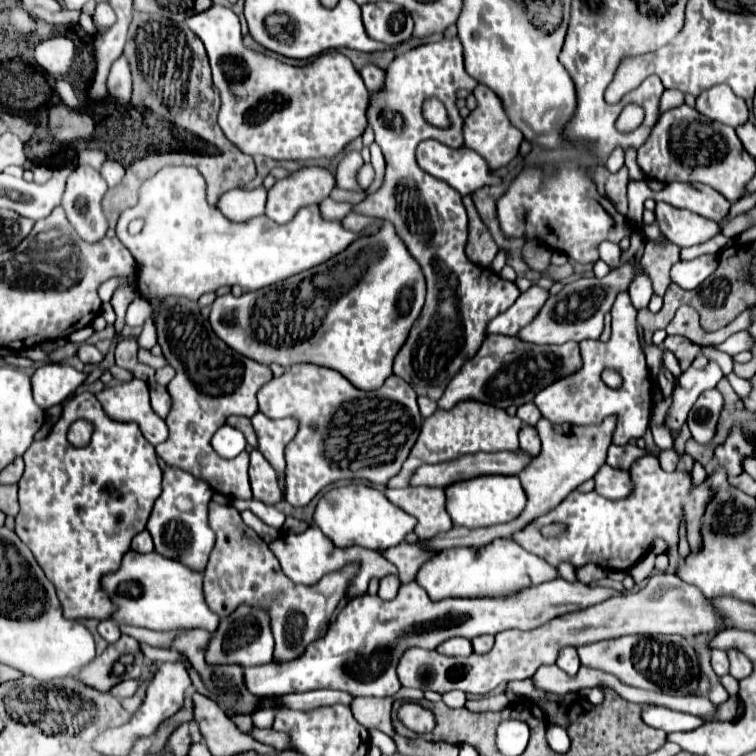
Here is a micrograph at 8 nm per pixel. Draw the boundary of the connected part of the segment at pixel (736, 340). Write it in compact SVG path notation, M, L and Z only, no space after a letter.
M743 330L743 332L737 332L737 334L729 336L723 344L713 346L713 348L715 348L715 350L721 350L721 352L725 352L725 354L729 354L729 356L735 356L735 354L739 354L739 352L743 352L743 350L749 348L749 336L747 336L745 330Z

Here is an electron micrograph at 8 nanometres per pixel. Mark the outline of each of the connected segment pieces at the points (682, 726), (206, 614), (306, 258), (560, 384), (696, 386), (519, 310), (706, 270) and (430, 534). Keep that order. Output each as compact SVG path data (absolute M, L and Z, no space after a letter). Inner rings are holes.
M643 706L641 718L647 726L651 728L659 728L665 732L691 732L697 726L703 726L703 720L685 712L675 712L669 708L661 708L661 706Z
M129 550L117 574L105 578L105 590L117 602L117 624L141 626L149 630L217 630L219 616L209 610L203 600L203 572L195 572L185 564L165 558L157 552L137 554Z
M165 166L161 168L153 178L149 178L141 192L139 202L125 210L117 224L117 238L131 250L131 254L137 260L139 274L137 274L137 288L147 298L165 298L165 296L185 296L189 300L199 300L205 292L215 292L221 286L235 286L239 284L243 290L261 290L265 286L271 286L275 282L287 280L299 272L305 272L309 268L315 268L343 250L351 246L355 240L363 236L375 234L383 226L381 220L373 222L363 232L351 232L343 228L341 220L325 220L319 212L317 204L303 206L293 222L285 226L277 226L275 222L269 222L267 216L253 218L245 224L233 224L229 222L215 206L207 204L205 198L205 180L199 174L197 168L191 166ZM133 220L141 220L143 228L139 234L129 232L129 224Z
M621 292L617 296L611 308L611 316L611 340L605 344L599 340L583 340L579 344L583 366L577 372L559 378L557 382L543 388L533 402L541 410L541 414L553 424L567 422L575 426L591 426L601 424L607 416L615 416L617 430L613 432L613 444L625 446L631 438L641 438L649 428L649 418L653 410L653 380L639 344L639 334L635 326L637 310L631 304L627 292ZM605 368L615 368L623 376L623 386L619 390L611 390L603 384L601 372Z
M709 362L701 370L689 368L687 372L683 372L679 378L679 386L673 390L673 406L667 414L665 426L669 426L671 432L677 432L679 426L687 420L687 414L697 402L697 398L705 390L715 388L721 378L723 378L723 372L717 362Z
M531 286L527 292L523 292L515 304L505 310L503 314L495 316L487 326L489 334L501 334L501 336L515 336L517 330L527 326L531 318L537 314L537 310L545 304L547 290L541 290L539 286Z
M705 254L695 260L680 260L671 268L671 280L685 290L699 288L717 268L717 254Z
M403 488L403 490L385 490L385 496L389 502L405 510L407 514L417 518L415 534L421 540L431 540L437 534L449 532L453 528L451 516L447 512L447 498L445 490L413 490L413 488Z

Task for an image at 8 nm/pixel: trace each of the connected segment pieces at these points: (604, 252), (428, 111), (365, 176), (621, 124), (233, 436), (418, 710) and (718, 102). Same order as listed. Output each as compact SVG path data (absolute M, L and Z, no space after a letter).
M601 242L599 244L599 256L603 262L607 262L611 266L611 270L617 270L621 266L621 248L613 242Z
M429 98L425 104L423 104L423 116L425 120L435 126L435 128L441 128L441 130L447 130L451 126L449 122L449 114L445 110L445 106L437 100L437 98Z
M365 164L365 166L361 168L361 172L359 172L359 184L361 184L361 188L363 188L363 190L367 190L367 188L371 186L373 178L375 178L373 166L371 166L371 164Z
M625 106L625 110L621 112L621 116L617 120L617 128L619 130L633 130L633 126L641 124L643 116L645 116L645 112L641 110L641 106Z
M225 424L215 432L211 446L221 458L231 460L247 448L247 442L245 442L245 436L241 432L237 432L237 428L231 428L229 424Z
M405 701L398 710L398 718L404 726L417 732L417 734L423 734L423 732L431 732L433 730L433 720L431 720L431 726L429 726L429 710L425 710L417 702Z
M713 86L713 90L705 90L701 98L697 98L697 112L705 114L713 122L721 122L727 126L743 126L749 120L749 110L743 98L737 98L729 86Z

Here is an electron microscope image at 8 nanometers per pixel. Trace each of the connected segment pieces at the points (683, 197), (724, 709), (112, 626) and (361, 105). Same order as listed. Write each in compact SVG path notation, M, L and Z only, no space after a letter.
M671 182L661 192L655 192L653 200L663 200L675 208L695 212L703 218L721 222L727 218L731 204L713 188L701 184Z
M731 696L725 704L719 706L719 718L721 720L735 720L735 718L739 718L739 714L741 714L741 708L739 708L737 696Z
M103 620L103 622L99 624L99 634L101 634L109 644L117 642L119 636L121 636L121 632L119 632L119 628L117 628L117 624L115 624L113 620Z
M211 6L205 14L187 18L187 26L203 40L209 54L213 84L221 96L219 126L243 154L261 154L265 158L293 162L307 158L335 158L345 146L365 132L365 104L369 100L367 88L351 60L341 52L327 52L303 68L283 64L269 54L247 48L243 44L237 14L223 6Z

